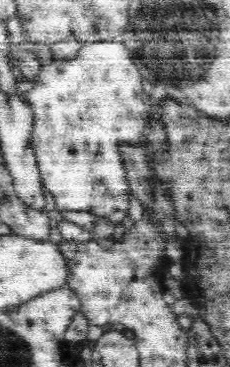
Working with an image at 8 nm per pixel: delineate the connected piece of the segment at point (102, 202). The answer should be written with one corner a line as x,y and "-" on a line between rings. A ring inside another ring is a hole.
122,39
85,42
74,58
56,59
42,66
34,80
35,86
27,93
35,112
31,145
41,182
53,195
56,209
89,211
93,215
107,216
113,223
121,222
127,215
130,191
123,160
117,153
117,141
141,143
139,133
149,109
149,97
141,91
141,75

